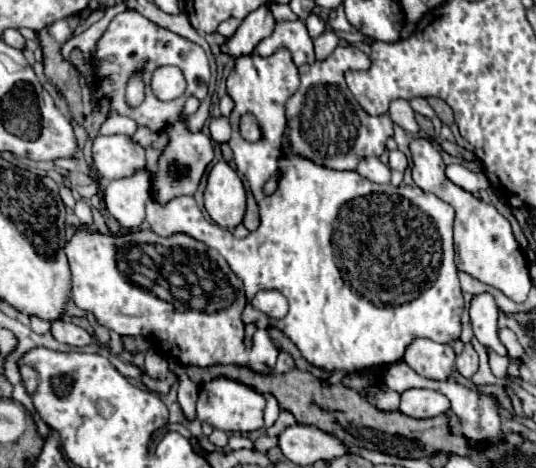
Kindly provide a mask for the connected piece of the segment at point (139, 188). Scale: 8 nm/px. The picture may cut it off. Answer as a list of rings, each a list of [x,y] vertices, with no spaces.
[[[136,171],[132,177],[110,181],[104,189],[108,213],[124,227],[138,229],[144,221],[144,205],[150,199],[150,173]]]

